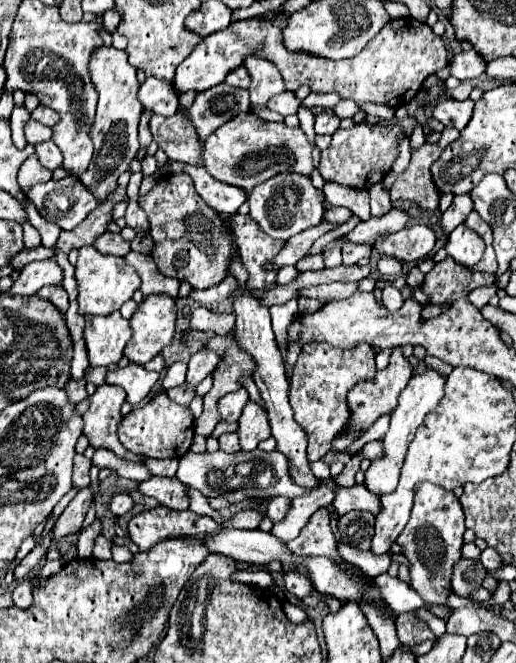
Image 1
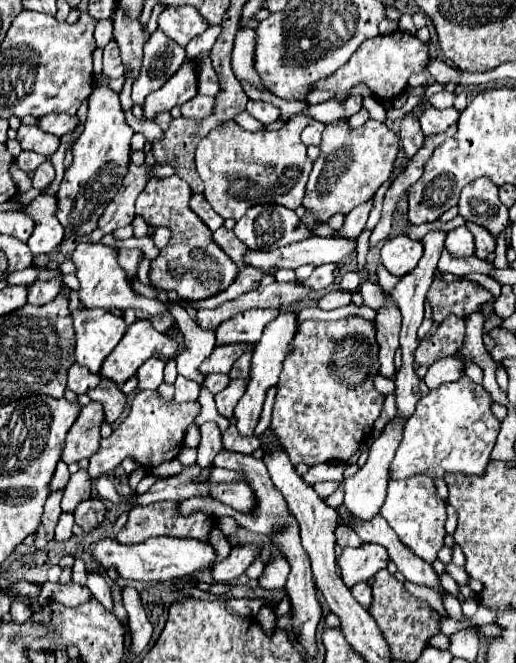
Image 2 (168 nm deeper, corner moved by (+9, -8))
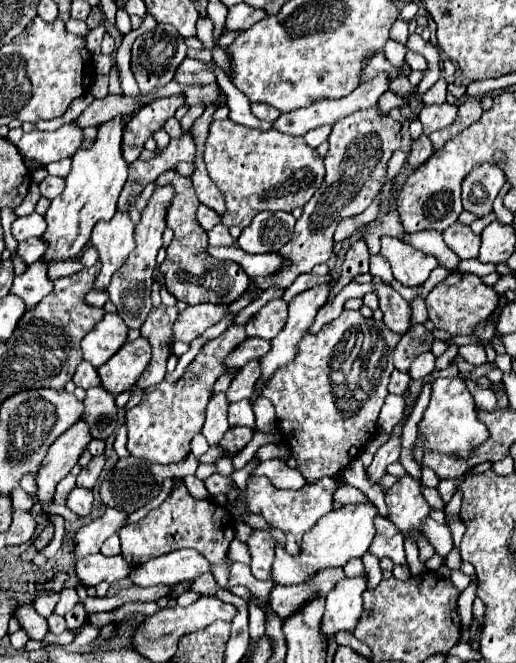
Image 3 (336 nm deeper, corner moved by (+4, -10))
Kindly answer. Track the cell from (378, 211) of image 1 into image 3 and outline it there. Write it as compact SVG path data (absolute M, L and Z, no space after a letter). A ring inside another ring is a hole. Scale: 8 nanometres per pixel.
M373 279L375 283L375 293L379 297L379 309L383 311L383 321L385 325L403 335L405 331L409 331L411 323L409 323L409 303L387 283L383 283L381 279Z

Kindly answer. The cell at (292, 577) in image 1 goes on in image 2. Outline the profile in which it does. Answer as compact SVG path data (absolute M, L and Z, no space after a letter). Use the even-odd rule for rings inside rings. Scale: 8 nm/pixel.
M274 559L266 565L262 577L260 577L260 585L268 591L282 591L286 587L286 577L290 573L290 565L286 559Z

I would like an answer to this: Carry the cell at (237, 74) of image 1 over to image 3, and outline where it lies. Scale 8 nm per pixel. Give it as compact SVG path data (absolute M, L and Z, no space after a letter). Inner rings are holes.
M185 59L181 63L181 67L177 67L173 79L177 83L185 83L185 85L209 85L209 83L217 81L205 63L195 61L195 59Z

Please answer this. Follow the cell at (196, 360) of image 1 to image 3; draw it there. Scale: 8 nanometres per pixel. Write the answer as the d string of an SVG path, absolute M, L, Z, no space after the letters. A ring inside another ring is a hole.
M247 337L227 359L227 369L235 371L241 369L245 363L249 363L251 359L259 359L263 355L267 355L267 351L271 351L271 341L265 339L257 339L257 337Z

